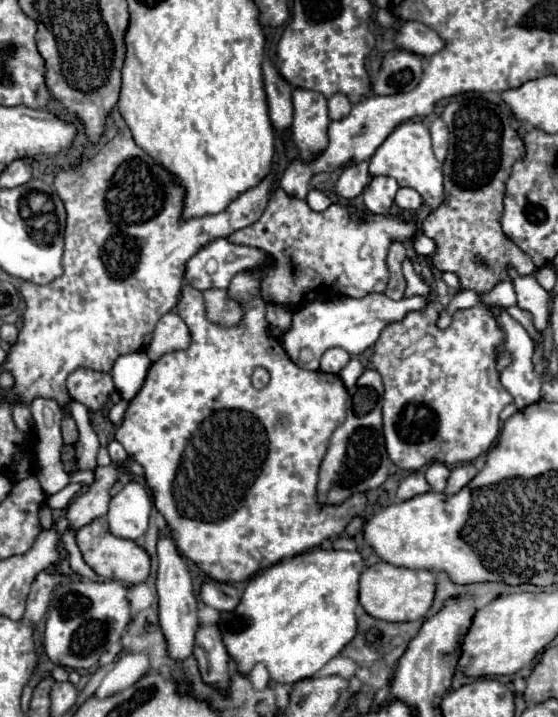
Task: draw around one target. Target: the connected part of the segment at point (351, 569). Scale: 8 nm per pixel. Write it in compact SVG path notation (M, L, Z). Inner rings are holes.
M317 548L313 552L293 556L291 560L281 560L279 564L251 578L237 608L233 612L219 612L217 622L217 628L223 636L223 644L235 664L235 670L241 676L249 676L255 664L263 662L269 672L271 684L293 684L303 678L315 676L355 636L355 608L359 592L359 574L363 572L363 568L365 562L359 552Z

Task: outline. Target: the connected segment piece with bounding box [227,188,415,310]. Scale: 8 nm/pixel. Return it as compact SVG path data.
M277 188L263 216L255 224L233 232L227 240L259 246L271 254L273 264L265 266L261 292L269 302L279 302L295 310L297 300L331 300L341 294L363 298L371 292L383 292L389 278L385 264L387 250L395 240L411 240L413 232L415 226L403 218L353 212L343 204L331 204L323 212L313 212L307 202L299 202Z

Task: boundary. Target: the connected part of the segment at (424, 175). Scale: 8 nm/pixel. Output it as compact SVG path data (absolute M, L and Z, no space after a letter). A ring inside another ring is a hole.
M405 122L403 126L399 126L391 134L391 138L387 138L387 142L383 142L383 146L379 146L379 150L369 160L369 174L391 176L399 182L399 186L409 186L417 190L431 210L435 210L443 202L441 162L433 156L429 128L423 122Z

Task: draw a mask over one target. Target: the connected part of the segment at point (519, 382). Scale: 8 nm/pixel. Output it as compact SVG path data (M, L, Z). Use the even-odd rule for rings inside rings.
M507 310L499 312L497 322L507 334L507 340L501 346L499 354L503 354L505 350L513 352L513 364L503 370L503 386L509 390L517 406L531 406L541 398L541 376L533 366L533 340L525 332L525 328L507 314Z

